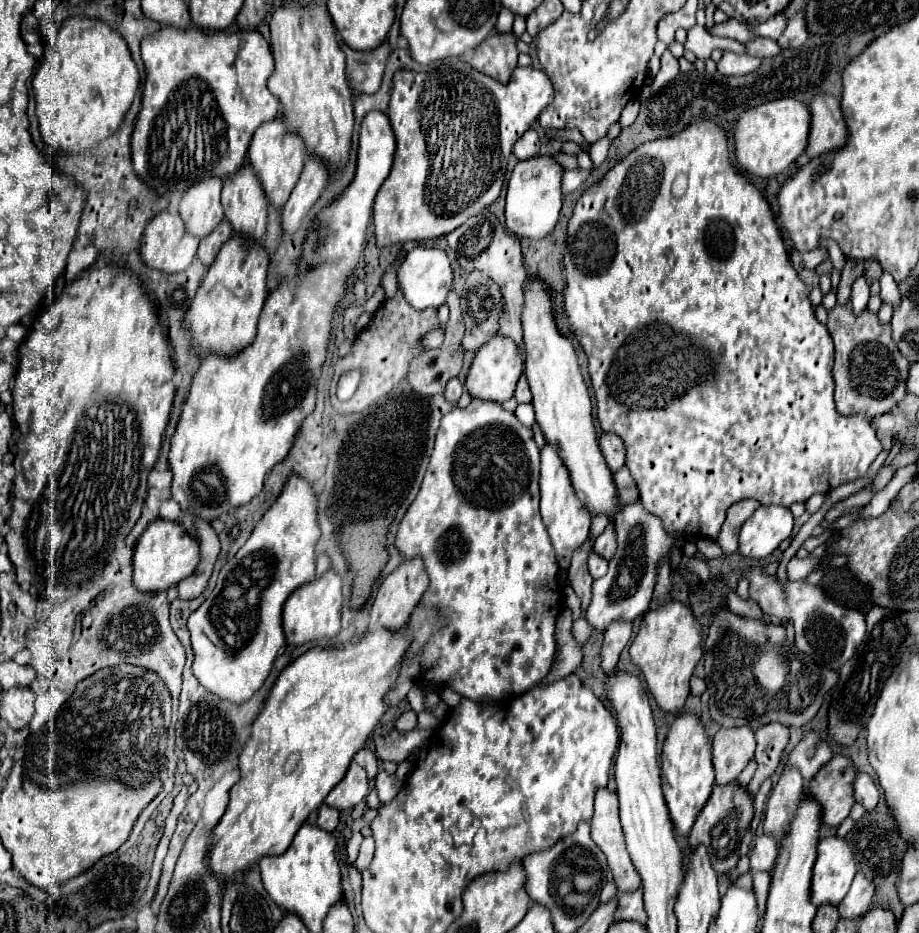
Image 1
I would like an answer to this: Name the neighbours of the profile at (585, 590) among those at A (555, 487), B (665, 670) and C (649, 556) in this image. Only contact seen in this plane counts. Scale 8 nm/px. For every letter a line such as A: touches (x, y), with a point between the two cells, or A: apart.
A: touches (573, 551)
B: apart
C: touches (591, 594)

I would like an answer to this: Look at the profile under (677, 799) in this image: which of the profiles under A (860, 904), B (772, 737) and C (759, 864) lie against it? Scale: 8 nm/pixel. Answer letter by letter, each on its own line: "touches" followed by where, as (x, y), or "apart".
A: apart
B: apart
C: apart

